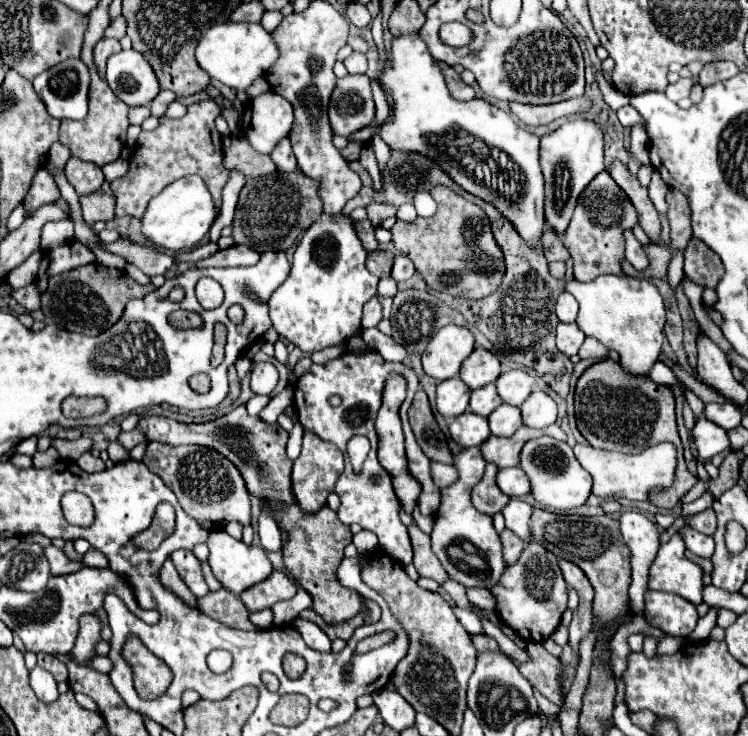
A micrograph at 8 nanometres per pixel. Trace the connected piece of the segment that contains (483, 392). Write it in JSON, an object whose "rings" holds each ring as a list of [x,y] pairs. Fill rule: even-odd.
{"rings":[[[494,383],[472,391],[472,399],[470,399],[470,411],[472,413],[488,417],[500,405],[502,405],[502,401],[500,401],[500,395],[496,393],[496,385]]]}

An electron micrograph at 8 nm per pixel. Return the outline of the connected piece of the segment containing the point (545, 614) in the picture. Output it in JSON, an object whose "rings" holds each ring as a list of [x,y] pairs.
{"rings":[[[530,543],[518,563],[506,567],[492,593],[498,601],[500,619],[524,637],[524,641],[546,641],[556,631],[568,601],[568,587],[560,573],[558,559],[540,543]]]}

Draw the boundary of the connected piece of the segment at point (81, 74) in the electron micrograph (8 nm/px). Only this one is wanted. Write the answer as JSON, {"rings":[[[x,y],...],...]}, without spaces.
{"rings":[[[66,59],[32,81],[48,113],[56,119],[82,119],[88,111],[90,73],[80,59]]]}

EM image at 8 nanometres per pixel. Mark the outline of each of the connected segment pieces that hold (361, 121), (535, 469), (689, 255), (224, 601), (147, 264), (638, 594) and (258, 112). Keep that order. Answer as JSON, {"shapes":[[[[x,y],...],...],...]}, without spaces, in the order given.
{"shapes":[[[[346,75],[338,79],[328,103],[328,117],[334,135],[342,137],[372,125],[374,99],[370,79],[366,75]]],[[[540,437],[532,439],[524,445],[522,457],[520,457],[520,469],[530,477],[532,481],[532,495],[534,499],[548,509],[556,511],[568,511],[576,509],[586,503],[590,491],[592,491],[592,477],[588,471],[582,469],[582,465],[576,461],[572,449],[556,441],[552,437]]],[[[692,237],[684,251],[684,273],[690,281],[714,289],[724,275],[724,265],[708,245]]],[[[228,589],[210,591],[206,597],[198,599],[198,609],[228,627],[236,627],[236,629],[244,629],[244,631],[256,629],[250,623],[248,609],[240,601],[240,597],[230,593]]],[[[118,239],[116,243],[102,243],[102,249],[108,249],[110,253],[122,257],[124,261],[136,265],[148,277],[166,275],[175,264],[173,256],[168,253],[162,253],[148,245],[138,245],[130,239]]],[[[626,511],[620,517],[620,531],[630,549],[632,561],[632,583],[628,589],[630,611],[634,615],[644,613],[644,591],[648,585],[648,569],[658,553],[660,539],[656,535],[656,525],[642,513]]],[[[266,91],[250,99],[242,113],[242,131],[258,153],[270,153],[290,133],[292,105],[278,93]]]]}

